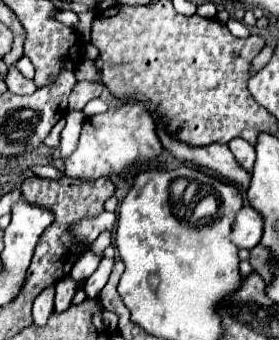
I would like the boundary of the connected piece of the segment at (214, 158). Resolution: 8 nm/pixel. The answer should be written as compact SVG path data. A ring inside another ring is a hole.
M159 125L159 139L161 139L163 147L169 149L179 161L185 161L185 163L191 161L197 167L213 171L227 183L239 185L243 189L249 187L251 173L237 165L237 161L233 159L233 153L229 151L227 145L213 143L209 147L189 147L185 143L177 143L175 139L169 139L169 135L165 135L161 131L161 125Z

